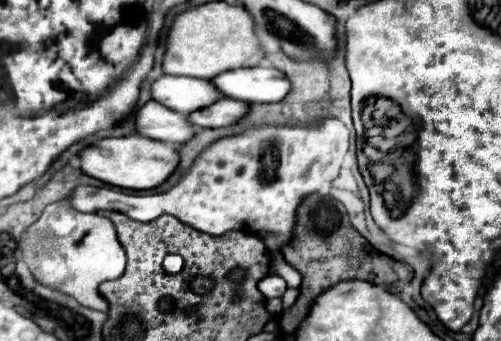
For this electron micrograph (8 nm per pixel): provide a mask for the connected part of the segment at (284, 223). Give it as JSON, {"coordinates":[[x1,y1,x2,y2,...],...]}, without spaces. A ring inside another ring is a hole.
{"coordinates":[[336,117,318,119,314,125,308,125,308,127,290,127,290,125,250,127,240,135,222,137,214,141,210,147,206,147,200,159,194,161,194,165,180,177,180,181,164,193,132,195,132,193,114,191,108,187,80,185,72,191,70,203,76,211,82,211,82,213,94,213,94,211,108,209,108,211,120,211,136,221,154,221,156,217,170,213,178,217,182,223,202,233,208,233,208,235,222,235,226,231,246,231,246,233,258,235,260,231,266,231,268,237,264,239,264,243,272,249,278,249,280,245,286,243,286,239,292,233,294,213,300,201,308,193,318,191,326,179,338,177,346,151,348,151,348,129]]}

